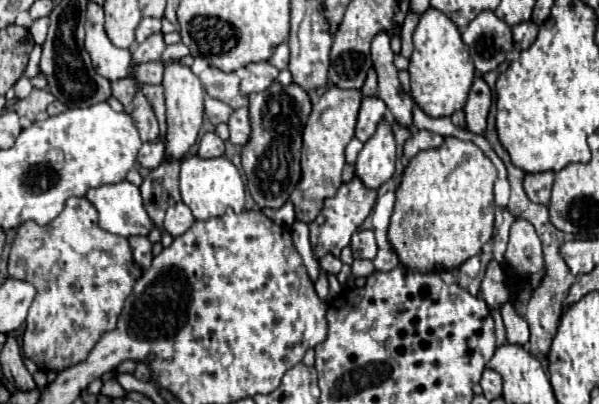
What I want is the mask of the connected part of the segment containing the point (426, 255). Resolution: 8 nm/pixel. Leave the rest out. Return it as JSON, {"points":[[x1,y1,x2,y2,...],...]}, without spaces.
{"points":[[445,137,441,147,425,149,417,153,403,171,401,185,397,187,395,211,389,225,389,243,399,255,399,261,417,271,433,271,437,267,457,269,463,261,481,253,481,247,491,239,495,201,493,183,497,179,497,169,489,157,473,143,461,141,457,137]]}

